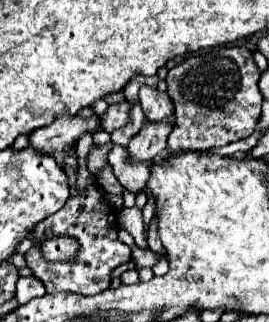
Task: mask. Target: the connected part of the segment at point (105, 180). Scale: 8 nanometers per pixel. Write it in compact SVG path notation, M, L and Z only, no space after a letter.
M106 169L106 171L102 171L102 173L98 175L98 185L102 187L102 191L108 191L110 195L122 195L122 193L124 193L124 189L122 189L122 185L116 181L112 169Z

